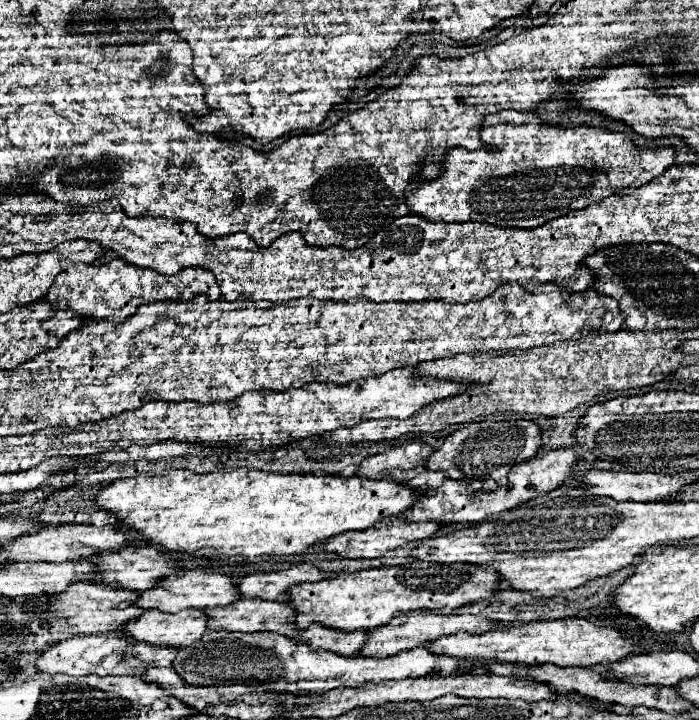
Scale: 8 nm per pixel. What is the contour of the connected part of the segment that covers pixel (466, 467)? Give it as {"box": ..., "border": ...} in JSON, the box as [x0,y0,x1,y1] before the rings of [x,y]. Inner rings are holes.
{"box":[427,421,541,479],"border":[[[481,421],[469,423],[451,433],[441,449],[433,449],[427,457],[427,469],[443,471],[449,479],[485,479],[493,469],[503,465],[517,465],[537,455],[541,447],[541,429],[533,421]]]}

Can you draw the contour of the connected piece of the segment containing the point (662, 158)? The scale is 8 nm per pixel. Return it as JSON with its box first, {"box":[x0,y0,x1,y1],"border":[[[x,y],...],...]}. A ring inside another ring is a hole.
{"box":[407,111,675,229],"border":[[[499,111],[487,115],[481,125],[481,135],[529,135],[529,143],[517,143],[513,149],[497,149],[495,153],[487,149],[467,151],[451,147],[443,157],[443,171],[437,179],[419,181],[413,179],[407,185],[407,207],[411,215],[421,215],[429,221],[445,223],[465,223],[481,221],[497,227],[517,227],[531,229],[539,227],[549,219],[567,215],[577,209],[585,209],[591,203],[599,203],[605,197],[617,193],[625,187],[641,187],[659,177],[673,165],[675,151],[671,147],[657,147],[641,151],[637,149],[625,133],[609,133],[595,127],[553,127],[537,121],[537,115],[529,111]]]}

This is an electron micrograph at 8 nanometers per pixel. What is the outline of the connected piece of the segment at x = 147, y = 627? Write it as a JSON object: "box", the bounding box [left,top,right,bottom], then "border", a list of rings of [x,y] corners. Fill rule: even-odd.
{"box":[125,609,207,647],"border":[[[159,609],[145,611],[127,623],[125,633],[135,641],[159,647],[187,647],[207,631],[207,617],[201,609],[185,609],[175,615]]]}

